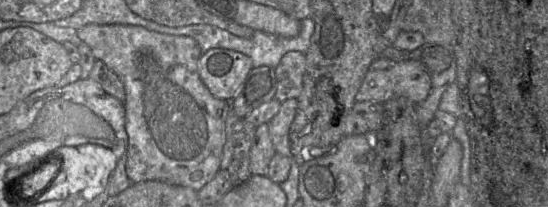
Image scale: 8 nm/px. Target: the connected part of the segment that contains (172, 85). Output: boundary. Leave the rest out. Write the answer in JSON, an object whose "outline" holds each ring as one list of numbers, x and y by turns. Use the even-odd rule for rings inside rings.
{"outline":[[87,24,76,30,79,39,122,81,125,88,126,173,132,184,162,181,199,191,221,170,225,122,231,101,214,97,201,81,198,60,202,51,188,36,161,34,141,26]]}

